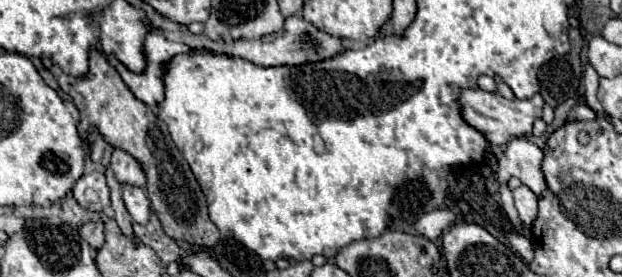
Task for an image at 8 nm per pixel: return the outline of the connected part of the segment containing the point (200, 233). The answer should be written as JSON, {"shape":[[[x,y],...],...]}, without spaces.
{"shape":[[[91,50],[89,72],[85,76],[73,78],[65,74],[59,66],[51,66],[51,74],[55,76],[59,88],[65,94],[69,94],[69,98],[75,102],[75,106],[81,112],[81,120],[79,120],[81,140],[89,144],[89,128],[95,128],[107,144],[129,152],[143,166],[147,174],[147,194],[153,204],[153,212],[161,220],[165,234],[179,242],[187,240],[189,244],[197,244],[203,248],[215,246],[219,240],[219,230],[207,216],[205,196],[189,164],[173,144],[167,124],[163,120],[161,124],[157,124],[159,118],[153,114],[153,110],[147,108],[147,104],[143,104],[131,94],[131,90],[125,86],[117,70],[107,62],[107,58],[101,52]]]}

